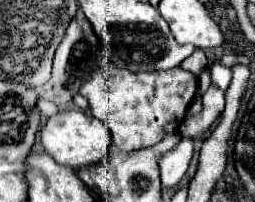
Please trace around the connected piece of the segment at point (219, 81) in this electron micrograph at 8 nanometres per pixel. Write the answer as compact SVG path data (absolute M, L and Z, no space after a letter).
M219 60L215 61L211 66L212 83L221 90L226 91L232 78L231 67L222 65Z

